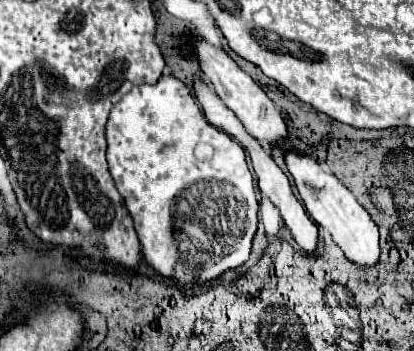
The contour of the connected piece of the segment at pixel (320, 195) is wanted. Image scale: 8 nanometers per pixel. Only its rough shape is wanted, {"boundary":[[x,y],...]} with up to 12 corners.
{"boundary":[[309,154],[285,164],[315,224],[351,262],[379,260],[353,192]]}

